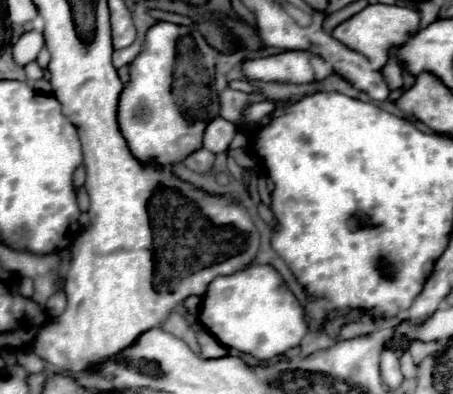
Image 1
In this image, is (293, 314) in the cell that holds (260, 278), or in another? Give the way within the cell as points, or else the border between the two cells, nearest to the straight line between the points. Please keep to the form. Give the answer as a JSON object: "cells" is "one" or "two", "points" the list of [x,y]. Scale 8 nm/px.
{"cells":"one","points":[[270,306]]}

